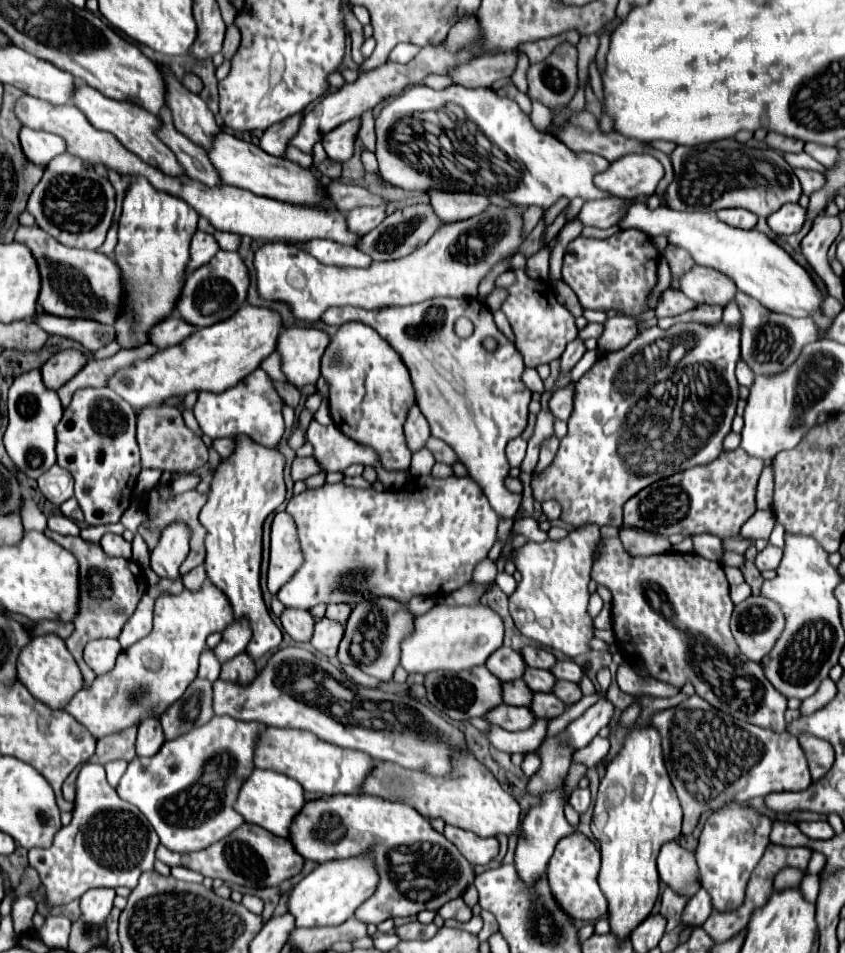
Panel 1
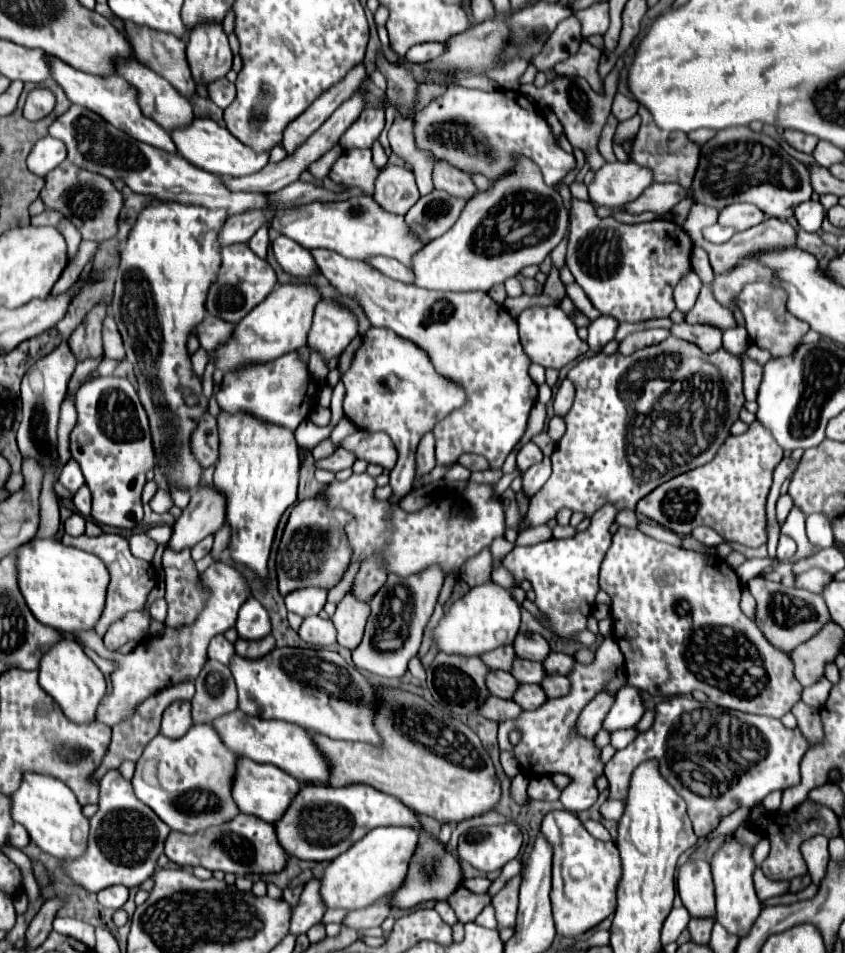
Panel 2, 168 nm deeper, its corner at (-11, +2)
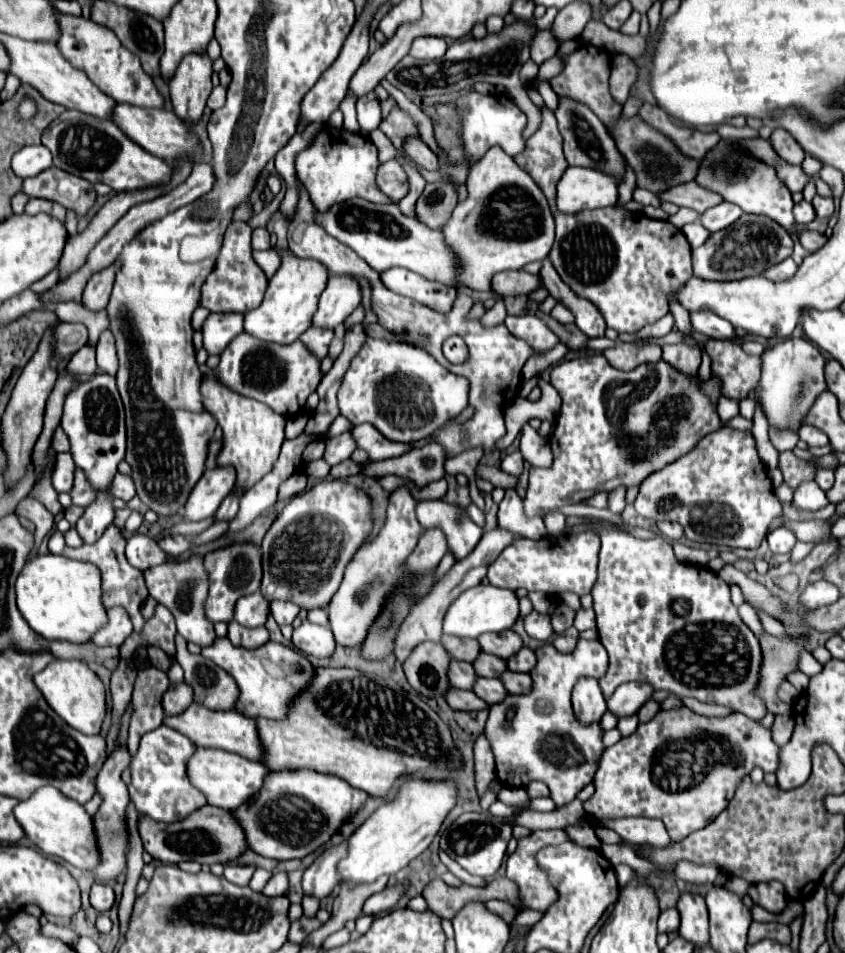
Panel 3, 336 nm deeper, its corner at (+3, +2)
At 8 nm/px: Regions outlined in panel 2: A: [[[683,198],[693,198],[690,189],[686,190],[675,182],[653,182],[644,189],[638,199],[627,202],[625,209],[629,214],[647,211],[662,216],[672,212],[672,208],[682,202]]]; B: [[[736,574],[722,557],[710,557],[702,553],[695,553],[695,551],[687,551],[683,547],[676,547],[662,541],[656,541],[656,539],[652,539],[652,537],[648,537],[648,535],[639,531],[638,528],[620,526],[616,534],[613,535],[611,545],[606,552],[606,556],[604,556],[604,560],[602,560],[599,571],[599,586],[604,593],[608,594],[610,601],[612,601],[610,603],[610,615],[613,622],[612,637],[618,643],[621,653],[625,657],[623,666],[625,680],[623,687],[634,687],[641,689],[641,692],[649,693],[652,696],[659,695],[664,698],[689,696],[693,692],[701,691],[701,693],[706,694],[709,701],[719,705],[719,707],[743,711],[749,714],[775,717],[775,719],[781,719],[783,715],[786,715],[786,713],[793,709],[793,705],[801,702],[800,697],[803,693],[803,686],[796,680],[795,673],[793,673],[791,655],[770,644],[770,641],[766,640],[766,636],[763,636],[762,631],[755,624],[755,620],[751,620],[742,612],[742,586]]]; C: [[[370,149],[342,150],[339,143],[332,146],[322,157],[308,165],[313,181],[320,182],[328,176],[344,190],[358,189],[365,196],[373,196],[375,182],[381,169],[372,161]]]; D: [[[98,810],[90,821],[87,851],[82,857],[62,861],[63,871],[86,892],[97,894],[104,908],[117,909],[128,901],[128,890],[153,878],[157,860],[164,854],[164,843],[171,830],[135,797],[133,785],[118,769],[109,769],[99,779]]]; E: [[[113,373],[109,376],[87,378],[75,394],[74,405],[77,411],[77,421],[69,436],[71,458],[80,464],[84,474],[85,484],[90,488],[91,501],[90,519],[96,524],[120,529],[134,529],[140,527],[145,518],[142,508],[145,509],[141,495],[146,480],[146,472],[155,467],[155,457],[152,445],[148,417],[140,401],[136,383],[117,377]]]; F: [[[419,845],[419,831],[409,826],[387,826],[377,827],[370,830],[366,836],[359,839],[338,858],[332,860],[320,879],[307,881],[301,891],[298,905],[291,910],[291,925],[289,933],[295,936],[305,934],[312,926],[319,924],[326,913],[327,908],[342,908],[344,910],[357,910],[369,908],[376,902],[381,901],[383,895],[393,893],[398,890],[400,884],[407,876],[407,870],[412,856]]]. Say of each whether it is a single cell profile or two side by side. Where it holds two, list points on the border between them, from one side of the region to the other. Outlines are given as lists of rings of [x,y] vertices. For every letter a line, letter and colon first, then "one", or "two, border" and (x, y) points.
A: one
B: one
C: two, border (343, 150), (330, 166), (327, 175)
D: two, border (128, 888), (123, 884), (114, 884), (102, 888), (97, 894)
E: one
F: two, border (320, 879), (320, 896), (322, 902), (327, 907)

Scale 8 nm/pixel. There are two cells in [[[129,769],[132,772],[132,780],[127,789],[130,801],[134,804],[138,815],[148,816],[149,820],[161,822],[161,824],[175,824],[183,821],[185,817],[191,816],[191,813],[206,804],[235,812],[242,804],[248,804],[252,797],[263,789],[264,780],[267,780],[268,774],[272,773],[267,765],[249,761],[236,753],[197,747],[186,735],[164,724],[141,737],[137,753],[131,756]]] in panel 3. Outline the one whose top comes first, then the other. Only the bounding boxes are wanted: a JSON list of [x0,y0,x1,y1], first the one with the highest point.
[[127,724,207,824],[187,747,272,812]]

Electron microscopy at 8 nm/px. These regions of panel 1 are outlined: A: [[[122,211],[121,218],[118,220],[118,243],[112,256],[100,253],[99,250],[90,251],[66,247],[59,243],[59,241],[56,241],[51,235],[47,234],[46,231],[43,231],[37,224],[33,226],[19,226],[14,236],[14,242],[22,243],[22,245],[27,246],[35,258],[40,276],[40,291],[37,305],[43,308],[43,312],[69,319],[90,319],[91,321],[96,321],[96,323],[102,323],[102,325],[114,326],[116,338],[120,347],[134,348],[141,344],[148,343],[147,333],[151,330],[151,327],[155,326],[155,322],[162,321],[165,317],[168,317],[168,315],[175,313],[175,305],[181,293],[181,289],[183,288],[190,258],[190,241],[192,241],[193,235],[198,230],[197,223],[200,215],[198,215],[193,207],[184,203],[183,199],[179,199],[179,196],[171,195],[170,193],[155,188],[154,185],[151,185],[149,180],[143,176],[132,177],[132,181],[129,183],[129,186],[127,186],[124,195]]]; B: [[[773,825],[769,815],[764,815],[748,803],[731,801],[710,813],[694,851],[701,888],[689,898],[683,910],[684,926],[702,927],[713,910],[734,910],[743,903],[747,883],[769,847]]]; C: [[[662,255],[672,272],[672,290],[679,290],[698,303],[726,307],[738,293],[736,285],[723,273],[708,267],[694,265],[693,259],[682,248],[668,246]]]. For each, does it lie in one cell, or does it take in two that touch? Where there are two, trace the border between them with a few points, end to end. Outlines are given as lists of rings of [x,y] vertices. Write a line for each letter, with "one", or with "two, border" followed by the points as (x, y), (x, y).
A: two, border (112, 256), (111, 258), (122, 272), (125, 289), (125, 301), (115, 319), (114, 326)
B: two, border (701, 886), (710, 896), (713, 909)
C: two, border (694, 265), (677, 280), (678, 289)

